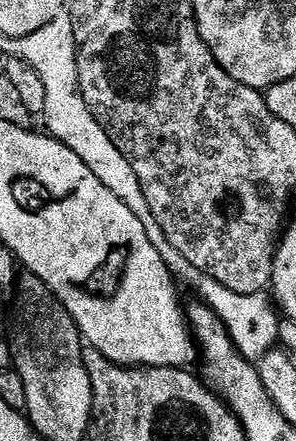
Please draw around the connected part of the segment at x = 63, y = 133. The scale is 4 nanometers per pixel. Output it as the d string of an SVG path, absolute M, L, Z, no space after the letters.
M57 18L44 29L23 39L16 39L16 49L22 51L24 57L28 57L28 61L32 61L32 69L36 69L36 73L40 73L40 81L44 81L45 130L64 145L68 145L68 149L72 149L72 153L76 153L76 157L80 157L80 161L84 161L84 165L88 165L88 169L92 169L92 173L96 173L96 177L100 177L100 181L104 181L104 185L108 185L108 189L112 189L112 193L116 193L116 197L120 197L120 201L124 201L124 205L128 205L128 209L132 209L136 217L140 217L144 229L148 229L148 239L152 241L152 245L156 245L156 251L160 253L160 257L164 257L164 261L175 276L183 284L186 282L192 290L198 291L197 298L207 307L211 307L216 317L220 317L228 337L234 343L234 348L248 360L263 359L268 352L275 350L278 343L280 315L271 296L266 293L260 295L232 293L232 289L220 285L220 281L196 269L196 265L192 265L192 261L188 261L184 253L180 253L180 249L175 249L172 241L164 237L164 229L160 229L160 221L156 221L156 217L152 217L152 209L148 209L148 197L144 197L144 189L140 189L140 181L136 173L132 173L132 167L128 165L124 153L120 153L120 149L112 145L108 133L104 133L104 129L96 121L96 117L92 117L84 101L78 84L78 55L72 55L73 35L74 25L68 25L68 21L61 23Z

